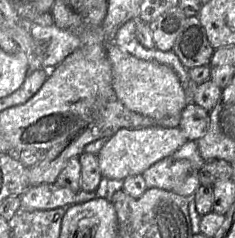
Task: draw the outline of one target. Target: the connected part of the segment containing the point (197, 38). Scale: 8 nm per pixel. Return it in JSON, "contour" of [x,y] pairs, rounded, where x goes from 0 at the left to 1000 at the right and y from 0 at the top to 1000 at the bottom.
{"contour":[[[809,67],[779,92],[732,214],[787,282],[821,286],[889,273],[915,206],[847,76]]]}

